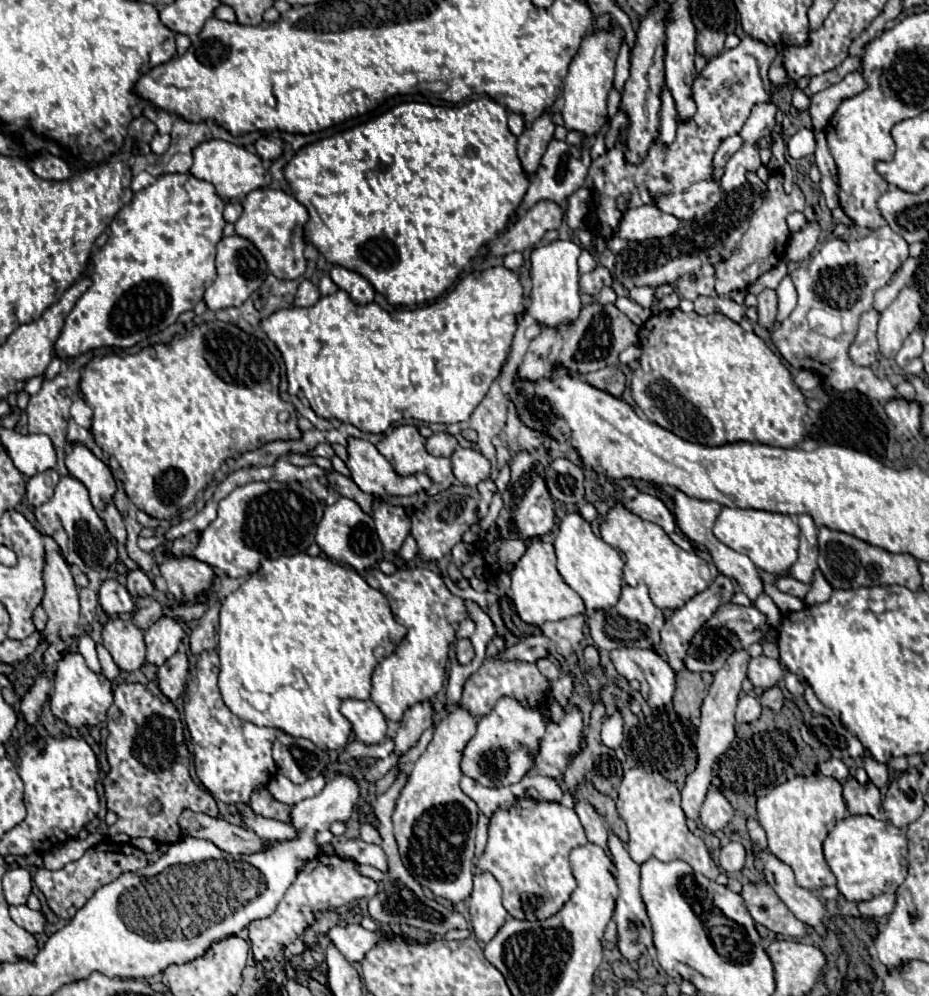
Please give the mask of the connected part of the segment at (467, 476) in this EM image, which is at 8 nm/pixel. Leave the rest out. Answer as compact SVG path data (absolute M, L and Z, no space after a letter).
M458 447L452 453L450 461L452 461L454 477L462 485L476 487L480 481L484 481L484 479L490 477L490 463L488 463L488 459L480 451L476 451L476 449Z

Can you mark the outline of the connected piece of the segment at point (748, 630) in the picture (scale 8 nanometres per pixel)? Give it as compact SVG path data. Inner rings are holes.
M724 603L700 627L700 631L692 637L686 659L684 659L684 665L686 665L688 671L694 671L694 673L702 673L702 671L716 673L734 651L748 649L752 643L760 641L766 627L768 627L768 623L756 607L752 607L752 605L750 607L740 607L740 605L734 605L734 603Z

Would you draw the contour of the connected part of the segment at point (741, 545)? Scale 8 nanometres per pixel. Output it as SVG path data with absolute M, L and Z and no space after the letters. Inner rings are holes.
M722 507L722 513L718 515L718 519L714 523L714 535L730 549L748 555L758 569L764 569L770 575L782 577L782 575L788 575L790 567L796 561L800 527L798 527L796 519L790 515L756 511L756 509Z

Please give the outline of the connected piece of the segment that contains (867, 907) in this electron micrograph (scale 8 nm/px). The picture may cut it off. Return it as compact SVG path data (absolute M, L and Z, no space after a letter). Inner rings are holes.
M884 893L870 901L860 902L858 909L863 917L886 917L894 911L894 905L896 905L896 893Z

